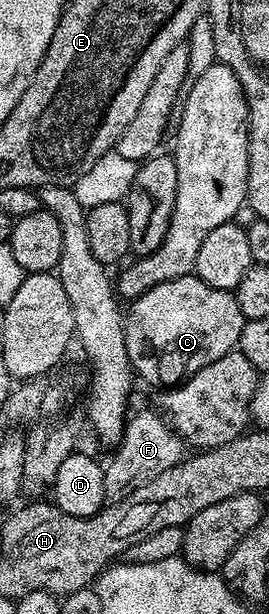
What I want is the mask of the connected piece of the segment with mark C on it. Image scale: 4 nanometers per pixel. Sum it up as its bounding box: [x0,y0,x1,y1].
[124,273,245,389]

